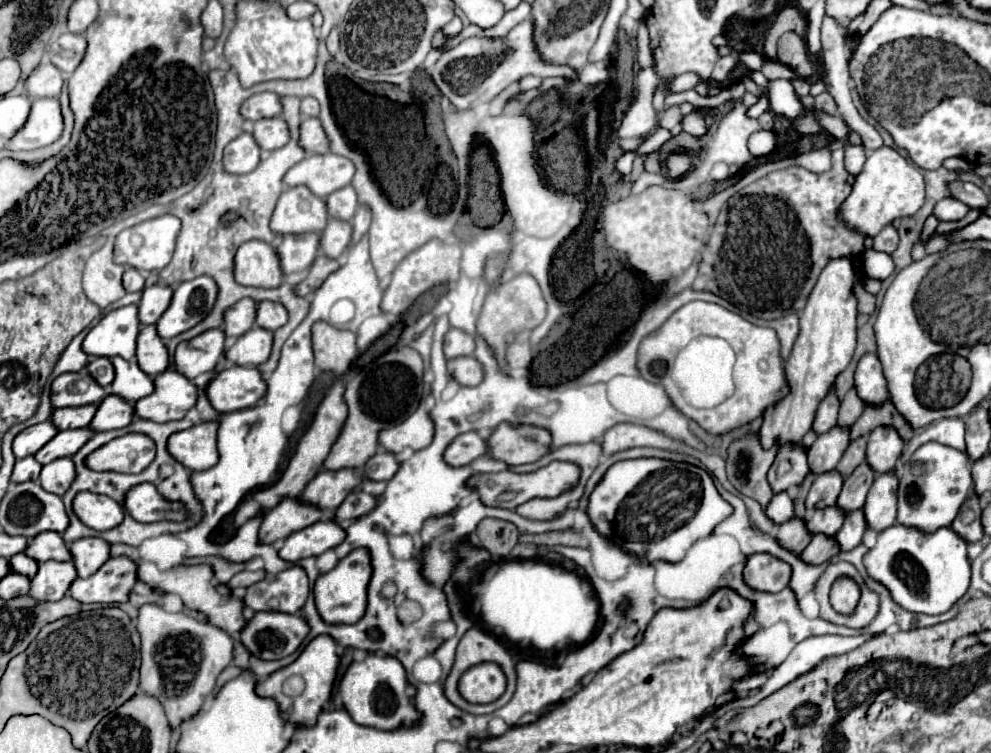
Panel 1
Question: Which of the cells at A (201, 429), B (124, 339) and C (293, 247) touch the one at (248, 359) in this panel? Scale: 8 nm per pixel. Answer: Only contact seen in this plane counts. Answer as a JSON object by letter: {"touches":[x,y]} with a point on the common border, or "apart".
{"A":"apart","B":"apart","C":"apart"}

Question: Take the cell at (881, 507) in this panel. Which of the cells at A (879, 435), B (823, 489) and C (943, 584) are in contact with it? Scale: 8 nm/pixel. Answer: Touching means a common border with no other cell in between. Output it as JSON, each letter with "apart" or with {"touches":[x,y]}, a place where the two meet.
{"A":{"touches":[885,473]},"B":"apart","C":{"touches":[886,528]}}

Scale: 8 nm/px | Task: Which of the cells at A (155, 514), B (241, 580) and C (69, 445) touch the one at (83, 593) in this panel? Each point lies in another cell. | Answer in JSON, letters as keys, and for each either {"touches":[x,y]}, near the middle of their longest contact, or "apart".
{"A":"apart","B":"apart","C":"apart"}

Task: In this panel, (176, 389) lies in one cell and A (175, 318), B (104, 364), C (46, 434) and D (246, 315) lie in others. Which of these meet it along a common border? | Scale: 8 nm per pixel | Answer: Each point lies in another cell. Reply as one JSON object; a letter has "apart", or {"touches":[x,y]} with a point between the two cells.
{"A":"apart","B":"apart","C":"apart","D":"apart"}

